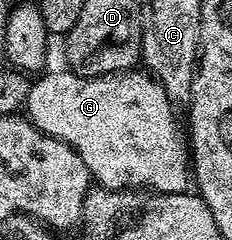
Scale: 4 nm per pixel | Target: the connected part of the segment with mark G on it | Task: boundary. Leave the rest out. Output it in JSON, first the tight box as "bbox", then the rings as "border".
{"bbox":[25,71,189,193],"border":[[[70,71],[44,72],[27,92],[25,116],[48,137],[72,145],[102,188],[120,188],[120,165],[135,176],[136,186],[153,186],[157,193],[184,192],[185,185],[179,181],[189,177],[188,142],[179,138],[173,102],[163,85],[150,72],[139,72],[89,78]]]}

